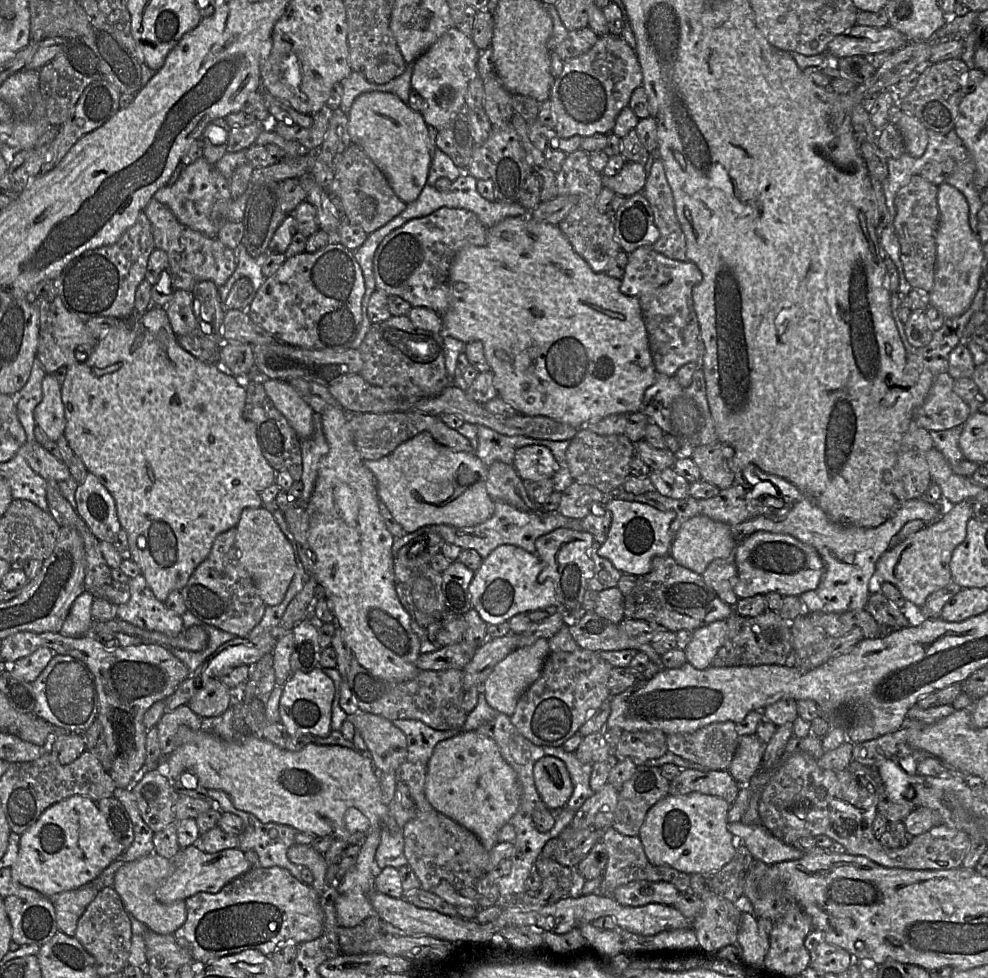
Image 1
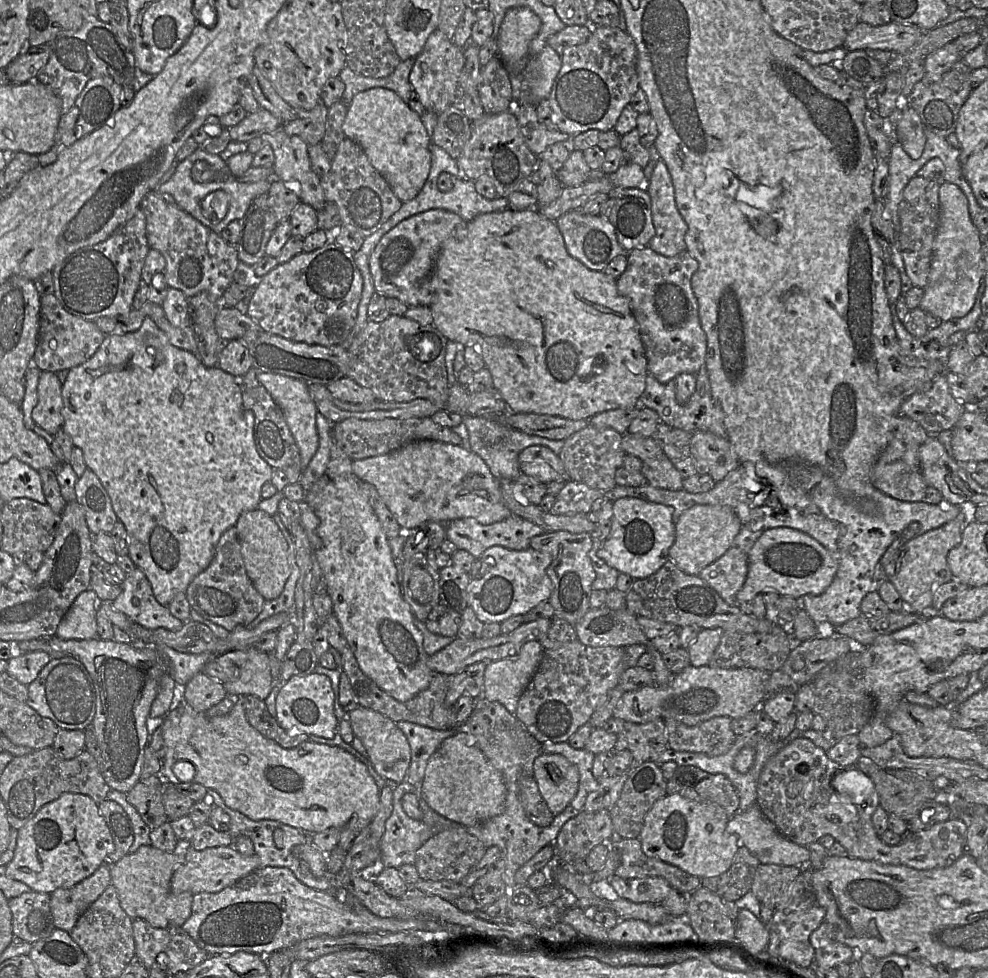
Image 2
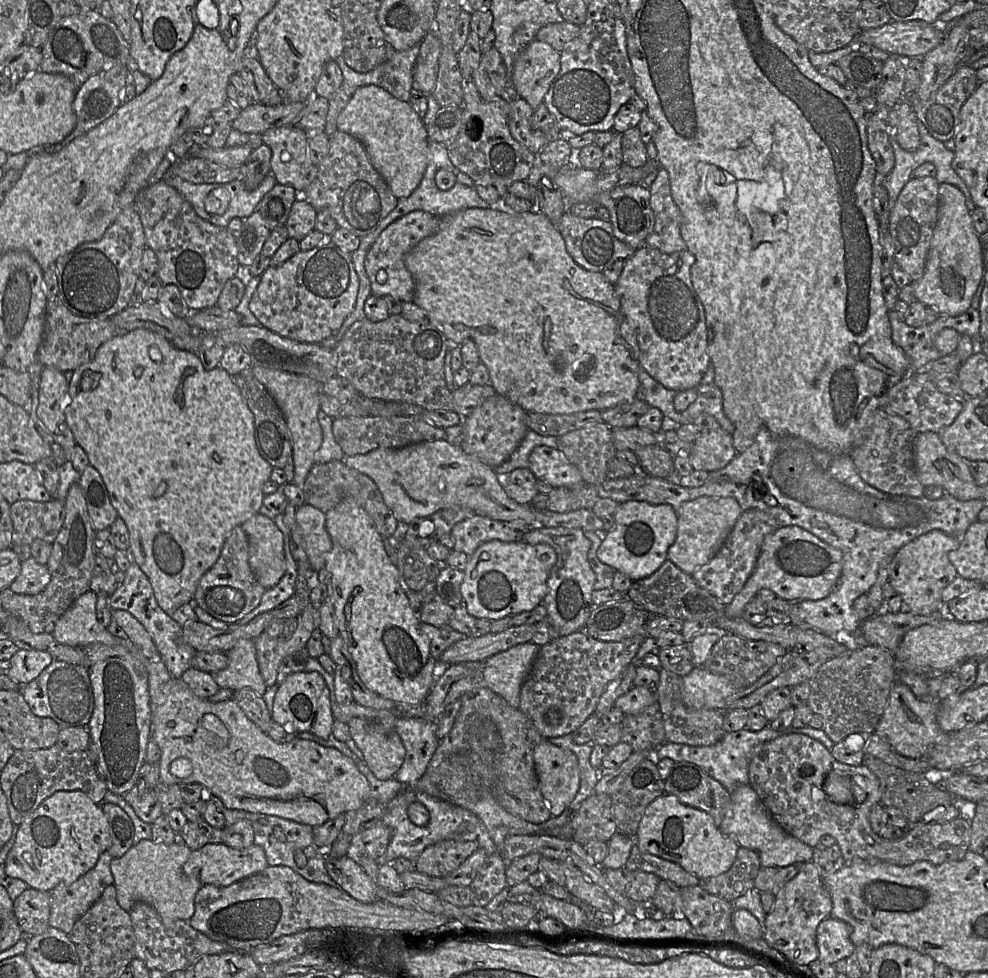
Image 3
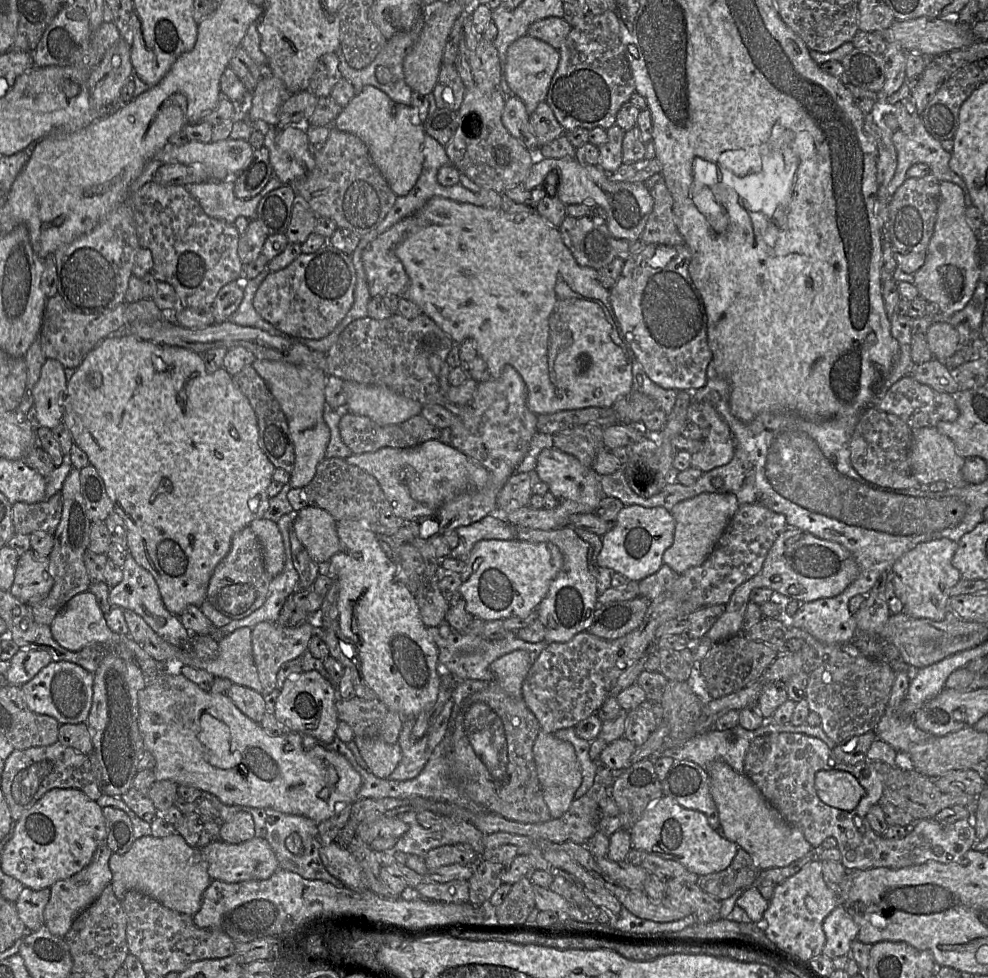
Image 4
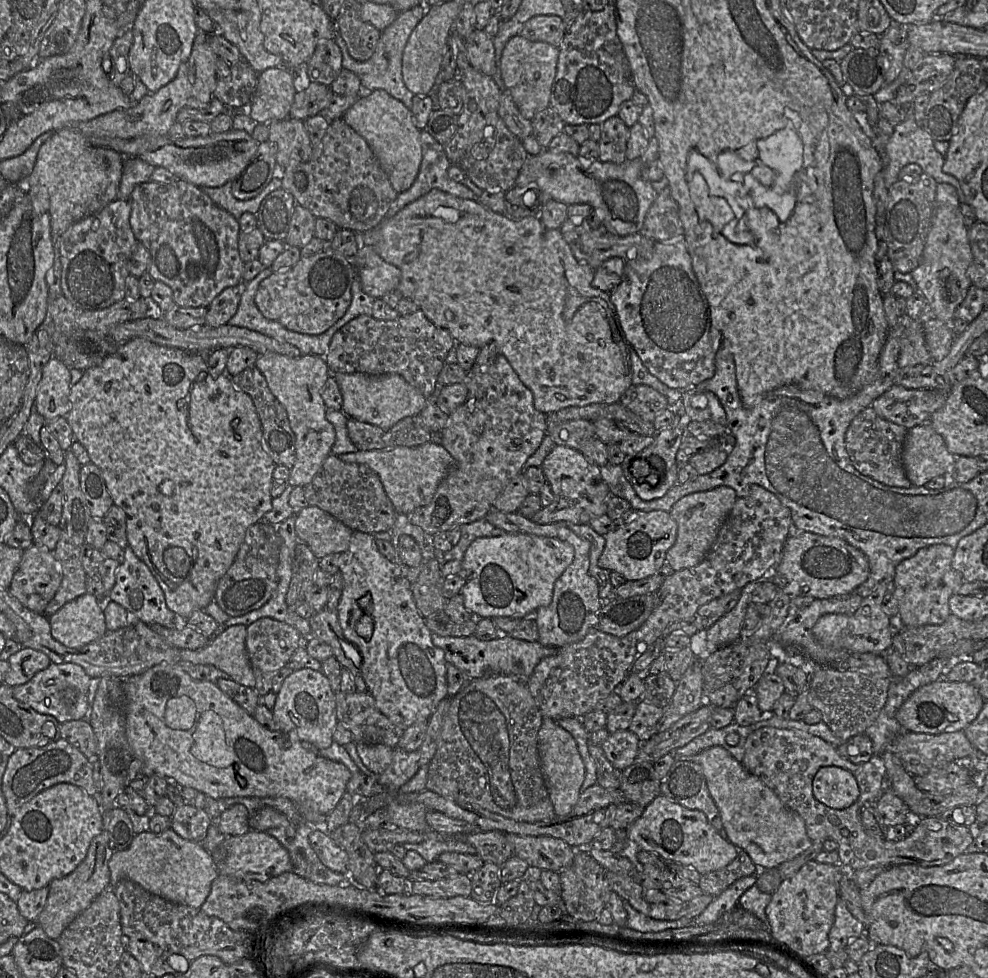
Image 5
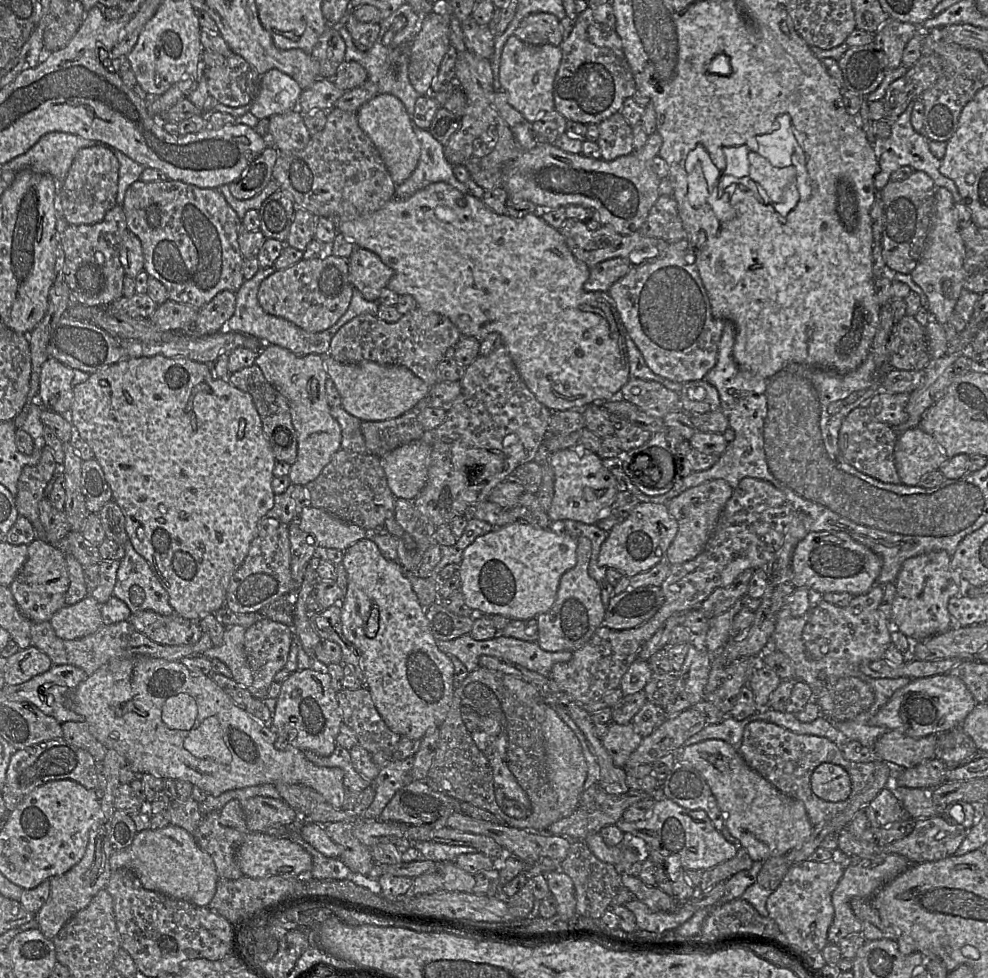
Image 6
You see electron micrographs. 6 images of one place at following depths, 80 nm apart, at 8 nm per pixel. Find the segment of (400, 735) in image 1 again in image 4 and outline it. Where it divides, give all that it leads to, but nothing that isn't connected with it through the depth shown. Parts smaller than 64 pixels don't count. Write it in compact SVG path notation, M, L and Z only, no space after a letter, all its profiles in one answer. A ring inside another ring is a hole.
M354 736L359 752L373 775L381 779L388 779L399 765L402 751L398 743L389 744L378 737Z

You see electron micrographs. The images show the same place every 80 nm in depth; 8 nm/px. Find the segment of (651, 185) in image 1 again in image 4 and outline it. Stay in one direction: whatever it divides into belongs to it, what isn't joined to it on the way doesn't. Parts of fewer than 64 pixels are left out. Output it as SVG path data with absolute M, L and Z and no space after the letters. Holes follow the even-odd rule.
M663 179L651 189L653 209L649 215L641 241L644 244L684 245L673 211L673 198Z

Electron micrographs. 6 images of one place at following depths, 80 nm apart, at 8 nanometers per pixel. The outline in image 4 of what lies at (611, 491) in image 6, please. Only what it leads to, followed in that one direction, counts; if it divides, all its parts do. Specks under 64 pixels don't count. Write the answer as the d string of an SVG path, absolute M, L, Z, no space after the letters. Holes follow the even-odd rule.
M552 447L540 452L535 471L556 497L557 505L553 509L532 509L524 506L507 514L501 514L507 522L514 526L549 530L568 526L571 515L596 513L604 493L600 482L601 475L593 468L584 466L576 457Z

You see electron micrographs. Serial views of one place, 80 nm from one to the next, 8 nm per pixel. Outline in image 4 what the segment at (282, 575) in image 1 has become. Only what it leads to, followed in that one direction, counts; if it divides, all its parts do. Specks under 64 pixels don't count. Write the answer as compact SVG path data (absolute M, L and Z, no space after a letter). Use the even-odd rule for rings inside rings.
M261 518L253 520L249 527L261 543L264 567L273 578L283 570L285 565L284 545L277 523Z

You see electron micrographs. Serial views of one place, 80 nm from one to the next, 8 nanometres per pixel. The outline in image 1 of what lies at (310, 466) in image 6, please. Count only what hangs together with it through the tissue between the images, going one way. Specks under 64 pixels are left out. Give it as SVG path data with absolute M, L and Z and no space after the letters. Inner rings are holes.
M262 378L264 389L275 407L286 417L299 439L312 437L314 432L312 407L288 381Z

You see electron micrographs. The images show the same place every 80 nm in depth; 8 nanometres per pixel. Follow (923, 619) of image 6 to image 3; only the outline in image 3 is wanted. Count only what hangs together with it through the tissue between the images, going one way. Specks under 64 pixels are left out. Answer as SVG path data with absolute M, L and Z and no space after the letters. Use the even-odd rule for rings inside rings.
M932 530L907 543L894 555L888 581L901 595L905 610L918 615L931 615L944 608L942 591L958 576L948 554L959 547L960 539L940 530Z

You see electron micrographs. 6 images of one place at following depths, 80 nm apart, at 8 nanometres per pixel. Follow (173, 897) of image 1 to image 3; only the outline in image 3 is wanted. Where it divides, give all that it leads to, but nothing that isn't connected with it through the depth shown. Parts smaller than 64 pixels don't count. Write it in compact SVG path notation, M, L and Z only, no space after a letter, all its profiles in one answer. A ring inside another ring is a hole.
M212 843L193 850L183 866L183 872L188 877L197 877L203 885L227 887L267 867L265 851L261 846L253 844L244 849L235 849L224 843Z

